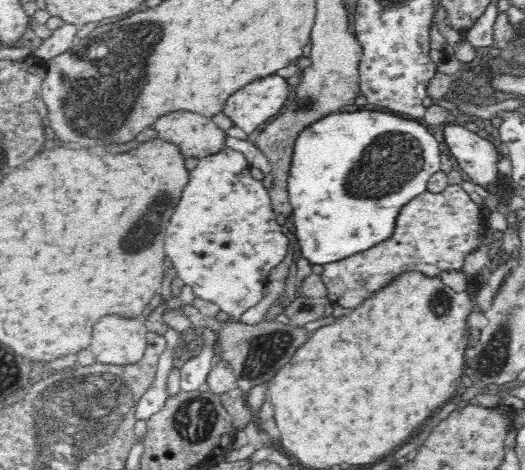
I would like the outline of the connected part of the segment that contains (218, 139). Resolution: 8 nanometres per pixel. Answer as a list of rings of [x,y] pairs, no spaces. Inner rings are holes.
[[[170,112],[153,127],[158,136],[175,144],[184,158],[206,158],[226,148],[226,131],[196,112]]]

